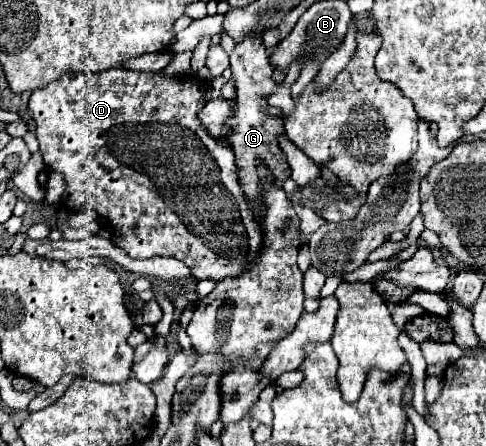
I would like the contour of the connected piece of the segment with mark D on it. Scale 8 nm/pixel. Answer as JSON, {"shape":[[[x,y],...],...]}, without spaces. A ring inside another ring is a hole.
{"shape":[[[107,69],[103,73],[77,73],[77,71],[67,71],[59,79],[51,81],[49,85],[35,89],[29,99],[29,111],[31,117],[37,125],[37,139],[39,147],[45,159],[47,169],[59,171],[65,177],[65,193],[61,195],[63,207],[71,211],[80,209],[93,209],[99,215],[107,217],[113,227],[115,227],[115,243],[123,247],[133,259],[149,259],[149,257],[175,257],[183,261],[195,279],[213,279],[213,281],[223,281],[227,277],[239,277],[243,271],[249,269],[249,263],[257,259],[261,253],[261,229],[257,227],[257,221],[253,219],[253,213],[249,211],[243,191],[239,187],[239,179],[235,175],[235,163],[233,163],[233,151],[227,147],[225,141],[213,139],[209,133],[205,133],[203,123],[197,119],[197,111],[203,107],[203,91],[205,85],[197,77],[161,77],[155,73],[141,73],[141,71],[129,71],[129,69]]]}

